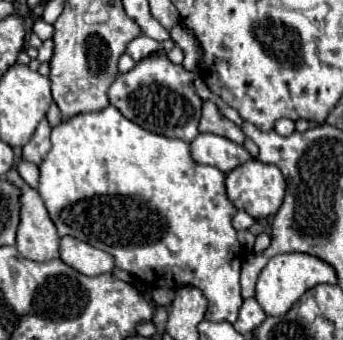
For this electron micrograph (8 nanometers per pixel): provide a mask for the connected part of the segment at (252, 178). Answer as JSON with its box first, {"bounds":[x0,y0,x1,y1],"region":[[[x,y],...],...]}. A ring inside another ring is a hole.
{"bounds":[225,159,287,221],"region":[[[257,159],[247,161],[247,163],[239,165],[235,171],[231,171],[227,175],[225,185],[227,185],[227,195],[229,195],[231,203],[237,209],[247,211],[255,221],[263,221],[263,219],[273,217],[279,211],[279,207],[283,205],[285,189],[287,189],[287,181],[283,177],[283,173],[275,165],[267,165]]]}

